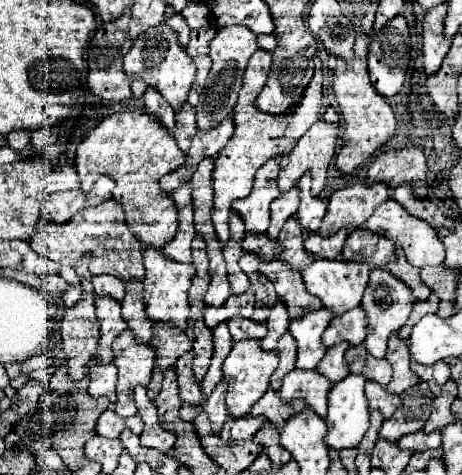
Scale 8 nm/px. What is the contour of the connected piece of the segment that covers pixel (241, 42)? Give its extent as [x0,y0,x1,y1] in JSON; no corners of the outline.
[197,26,257,130]

